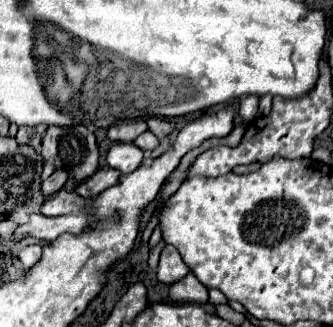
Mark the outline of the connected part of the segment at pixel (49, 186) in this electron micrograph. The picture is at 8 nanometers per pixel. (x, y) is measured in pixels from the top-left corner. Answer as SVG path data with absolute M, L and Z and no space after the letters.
M56 170L48 180L42 182L42 194L44 194L46 198L52 196L52 194L56 194L56 192L64 186L66 178L68 178L68 172L64 172L64 170Z

